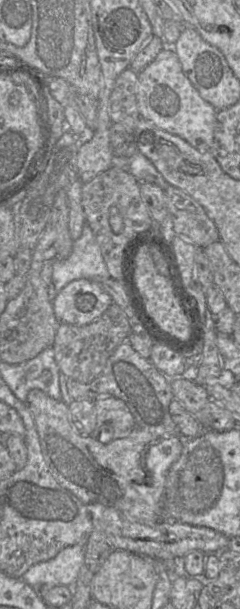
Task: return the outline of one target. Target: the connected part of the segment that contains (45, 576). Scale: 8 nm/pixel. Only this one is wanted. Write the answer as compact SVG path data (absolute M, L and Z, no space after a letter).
M75 544L61 550L54 558L31 566L22 580L36 589L43 585L74 586L85 560L85 545Z

